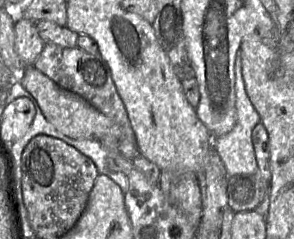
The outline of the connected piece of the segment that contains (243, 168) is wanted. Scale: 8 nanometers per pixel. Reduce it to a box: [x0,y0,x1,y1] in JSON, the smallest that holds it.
[213,50,261,176]

